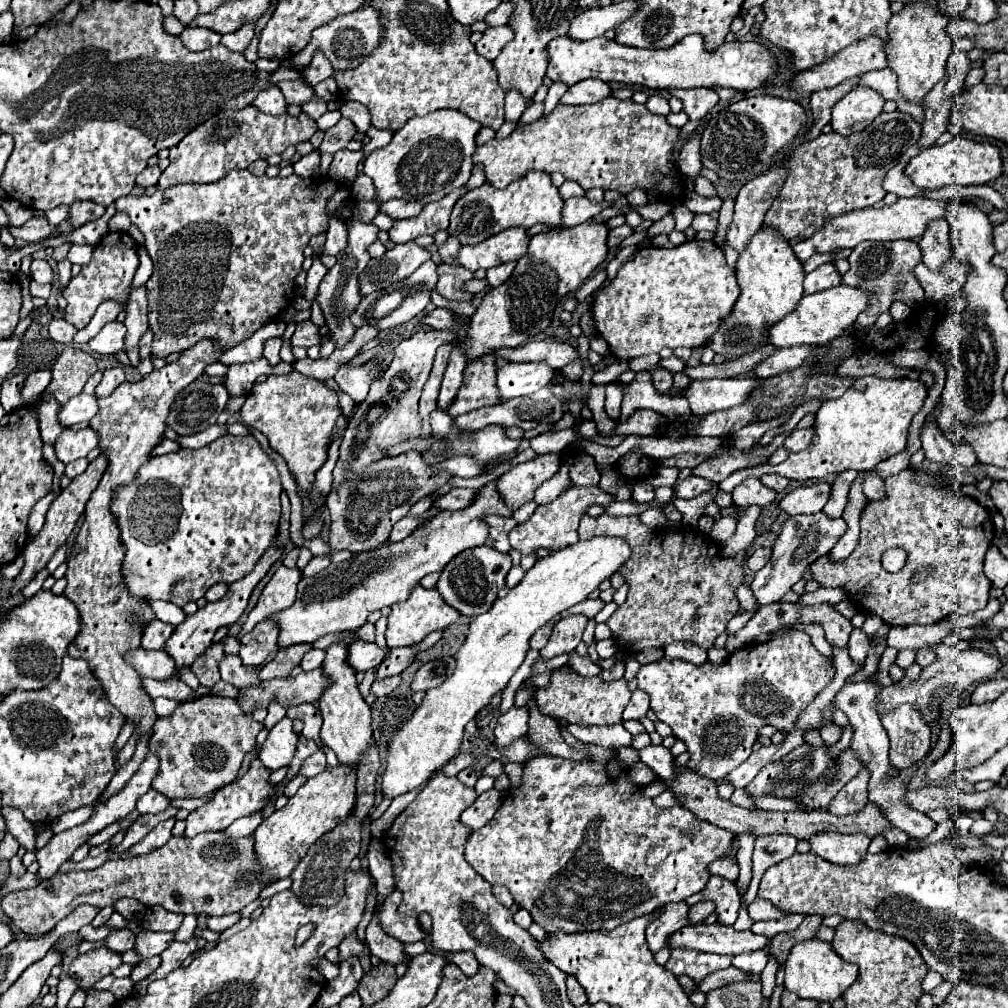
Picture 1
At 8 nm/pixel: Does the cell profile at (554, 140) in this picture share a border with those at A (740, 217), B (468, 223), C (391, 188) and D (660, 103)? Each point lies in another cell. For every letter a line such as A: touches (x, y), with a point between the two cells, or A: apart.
A: apart
B: touches (515, 180)
C: touches (472, 154)
D: touches (653, 112)

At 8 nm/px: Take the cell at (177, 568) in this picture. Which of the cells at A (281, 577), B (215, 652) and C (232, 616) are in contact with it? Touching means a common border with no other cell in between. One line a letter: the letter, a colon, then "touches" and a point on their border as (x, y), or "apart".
A: apart
B: apart
C: touches (255, 563)

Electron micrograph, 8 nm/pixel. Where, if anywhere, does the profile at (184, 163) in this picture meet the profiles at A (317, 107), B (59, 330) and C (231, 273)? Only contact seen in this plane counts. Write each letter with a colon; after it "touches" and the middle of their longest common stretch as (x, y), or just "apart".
A: touches (309, 116)
B: apart
C: touches (201, 183)

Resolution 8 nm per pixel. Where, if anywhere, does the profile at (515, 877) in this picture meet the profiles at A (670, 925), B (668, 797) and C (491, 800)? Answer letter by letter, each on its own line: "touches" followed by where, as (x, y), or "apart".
A: touches (666, 904)
B: touches (662, 807)
C: touches (492, 816)

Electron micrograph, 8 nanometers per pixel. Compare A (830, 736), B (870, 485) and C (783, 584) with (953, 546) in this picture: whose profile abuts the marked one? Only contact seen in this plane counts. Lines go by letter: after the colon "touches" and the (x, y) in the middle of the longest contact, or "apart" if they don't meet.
A: apart
B: touches (880, 498)
C: touches (816, 560)

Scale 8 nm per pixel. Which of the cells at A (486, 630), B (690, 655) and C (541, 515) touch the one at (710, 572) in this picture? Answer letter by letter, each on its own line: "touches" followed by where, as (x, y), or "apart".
A: touches (615, 536)
B: touches (687, 641)
C: touches (578, 526)

